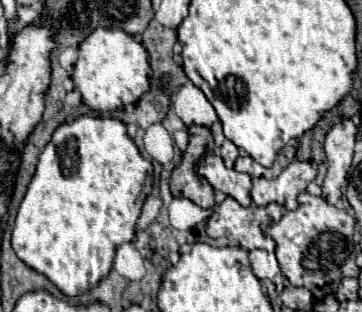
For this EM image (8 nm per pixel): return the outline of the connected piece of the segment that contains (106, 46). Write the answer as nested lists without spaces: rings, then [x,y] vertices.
[[[97,28],[87,36],[87,40],[79,46],[79,58],[71,74],[75,82],[75,90],[81,94],[83,104],[87,104],[93,112],[113,112],[127,104],[137,102],[147,90],[151,80],[151,66],[147,64],[147,52],[143,52],[143,46],[125,32],[119,32],[119,28]]]

